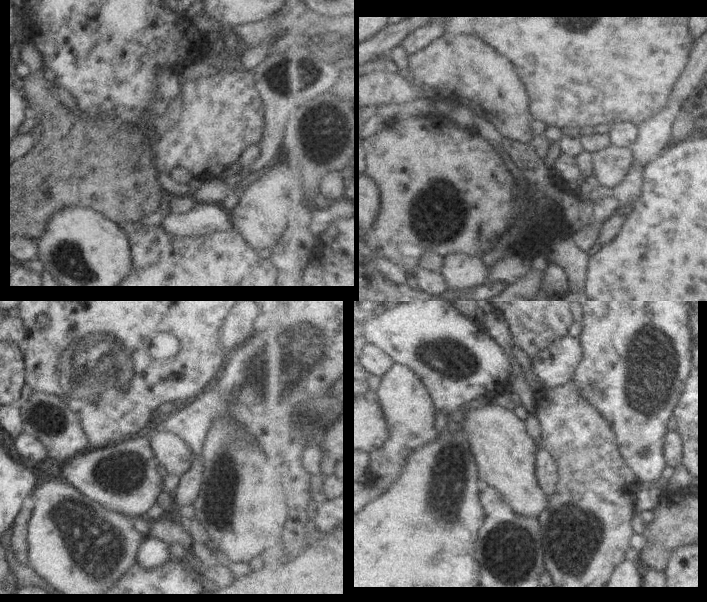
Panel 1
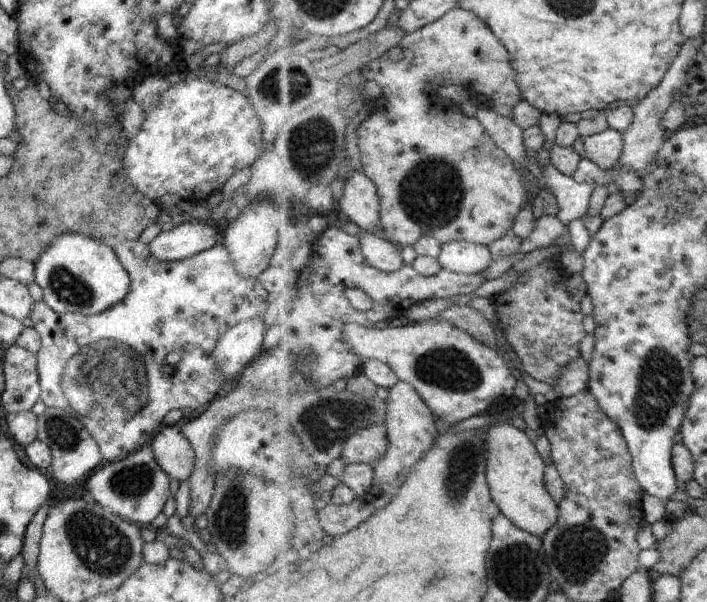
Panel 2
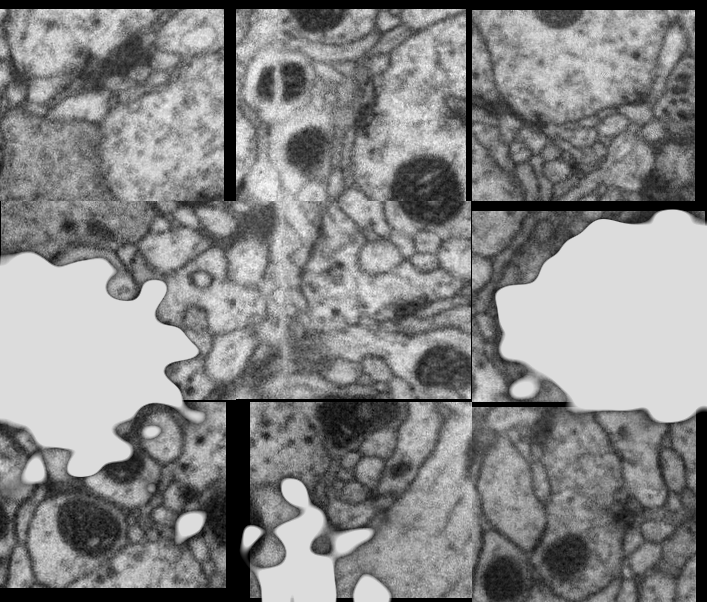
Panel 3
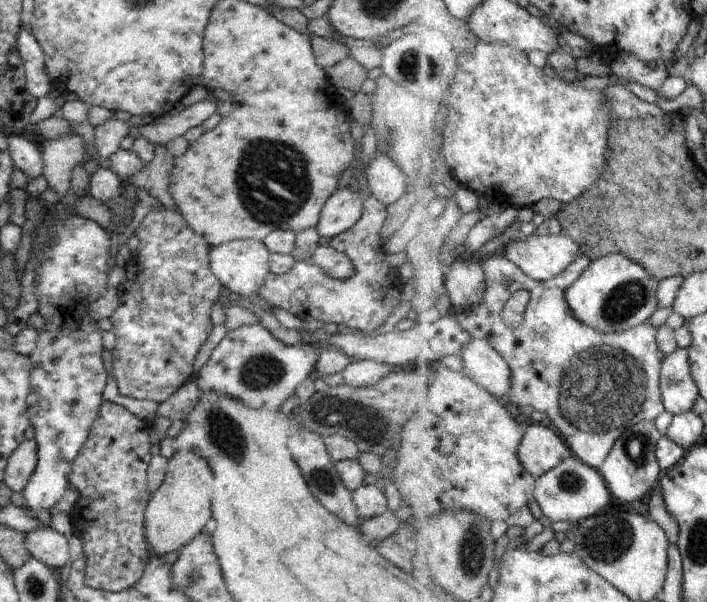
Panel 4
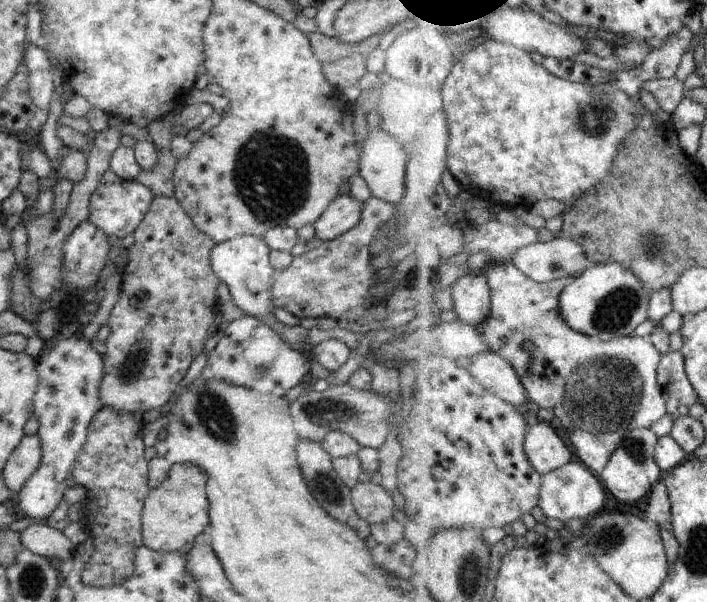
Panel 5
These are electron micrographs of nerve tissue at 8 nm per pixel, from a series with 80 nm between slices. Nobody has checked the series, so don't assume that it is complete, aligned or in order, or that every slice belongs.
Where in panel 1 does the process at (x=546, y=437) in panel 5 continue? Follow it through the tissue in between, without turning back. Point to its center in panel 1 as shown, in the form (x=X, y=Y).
(x=169, y=450)

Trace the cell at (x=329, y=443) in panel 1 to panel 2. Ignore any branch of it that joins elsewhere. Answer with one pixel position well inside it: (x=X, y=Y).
(x=370, y=446)

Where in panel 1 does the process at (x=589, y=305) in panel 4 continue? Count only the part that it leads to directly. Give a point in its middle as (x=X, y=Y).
(x=84, y=251)

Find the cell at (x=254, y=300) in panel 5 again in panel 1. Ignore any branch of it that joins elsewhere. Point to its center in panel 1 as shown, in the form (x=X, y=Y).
(x=464, y=271)

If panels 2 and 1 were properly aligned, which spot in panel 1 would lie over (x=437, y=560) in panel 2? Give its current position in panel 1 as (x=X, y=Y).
(x=428, y=545)

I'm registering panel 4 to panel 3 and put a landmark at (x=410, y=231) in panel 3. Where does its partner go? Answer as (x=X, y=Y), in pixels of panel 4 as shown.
(x=295, y=233)

